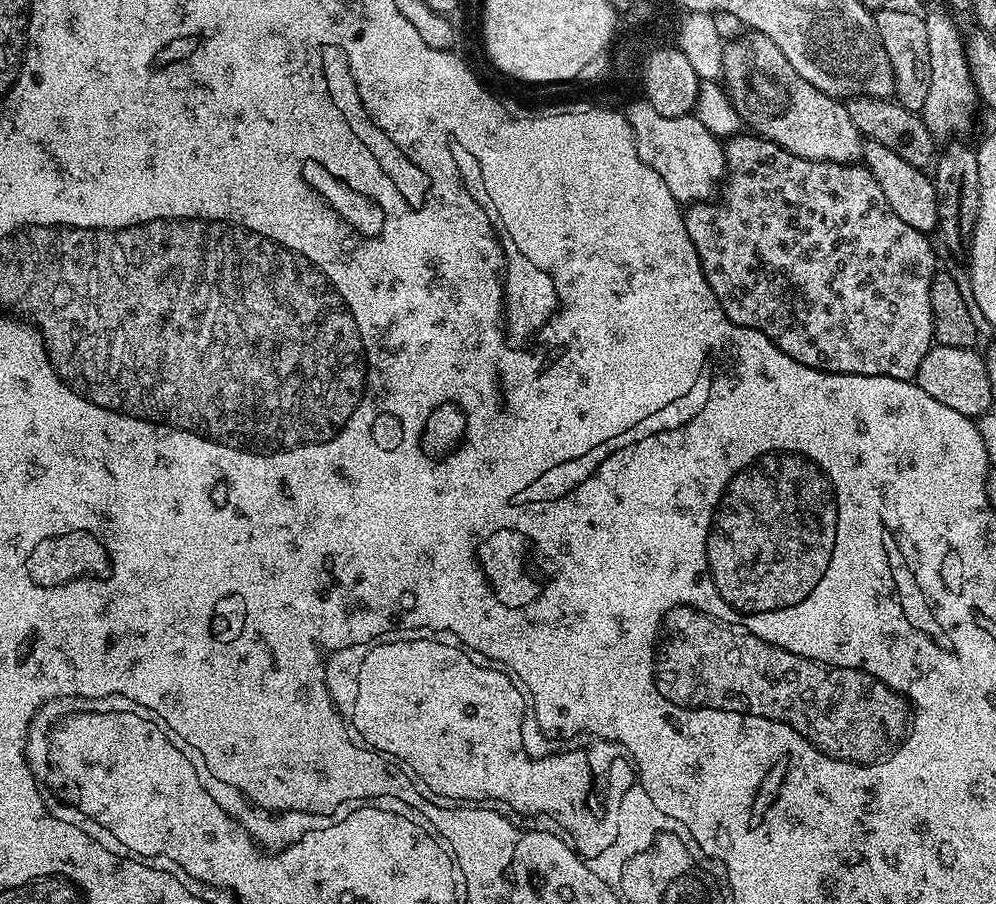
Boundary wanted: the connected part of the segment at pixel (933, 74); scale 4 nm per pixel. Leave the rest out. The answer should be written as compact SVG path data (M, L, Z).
M947 11L944 12L932 12L924 16L926 47L930 53L930 90L926 90L922 115L924 124L936 138L970 131L976 104L978 108L976 86L970 74L965 39L962 36L960 38L960 30L951 20L953 17Z

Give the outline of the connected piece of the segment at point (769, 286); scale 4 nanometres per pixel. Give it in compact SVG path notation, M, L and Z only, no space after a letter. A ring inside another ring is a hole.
M759 134L747 135L736 136L732 141L727 141L724 144L724 163L726 165L726 183L722 188L724 201L721 204L716 204L717 202L689 204L684 212L686 234L690 234L690 242L694 242L694 250L698 250L698 258L700 259L700 265L704 271L706 282L710 286L710 290L714 290L714 298L718 298L718 302L722 306L726 318L730 318L730 322L734 322L738 326L753 328L762 334L766 334L766 338L770 338L770 342L774 342L774 346L778 350L782 350L790 358L794 358L811 368L817 368L823 372L841 372L847 376L885 376L886 378L915 381L918 366L922 366L922 358L926 358L926 354L934 346L934 321L932 318L932 307L930 306L930 282L932 281L932 275L938 270L938 264L936 264L935 254L932 253L932 244L928 241L929 237L923 232L914 230L914 226L906 226L906 222L902 222L902 218L898 218L898 214L894 214L894 210L890 210L890 202L886 202L886 194L882 194L882 186L878 186L878 182L874 182L874 178L868 173L868 169L859 163L835 164L834 162L826 162L825 160L798 158L798 154L790 154L790 150L778 146L773 140L766 140Z

